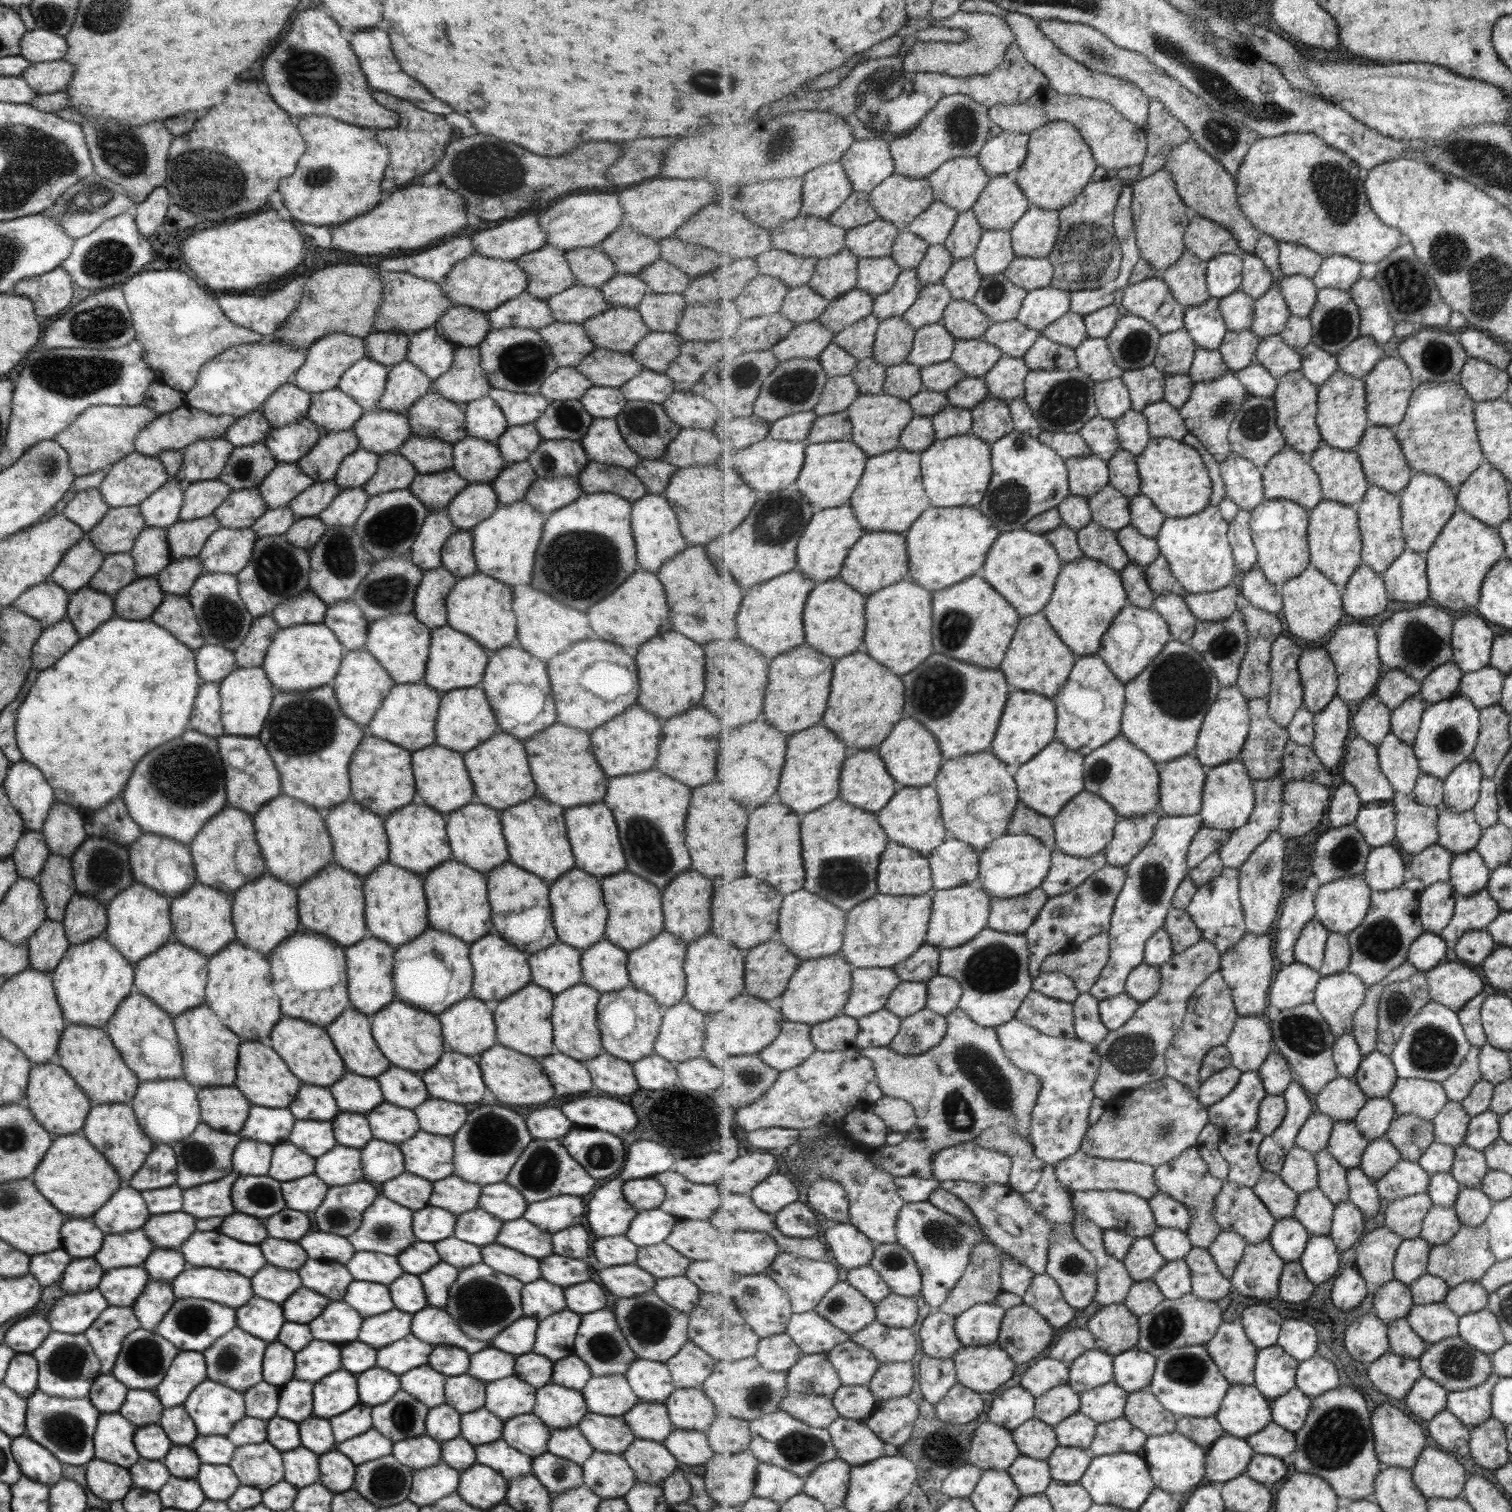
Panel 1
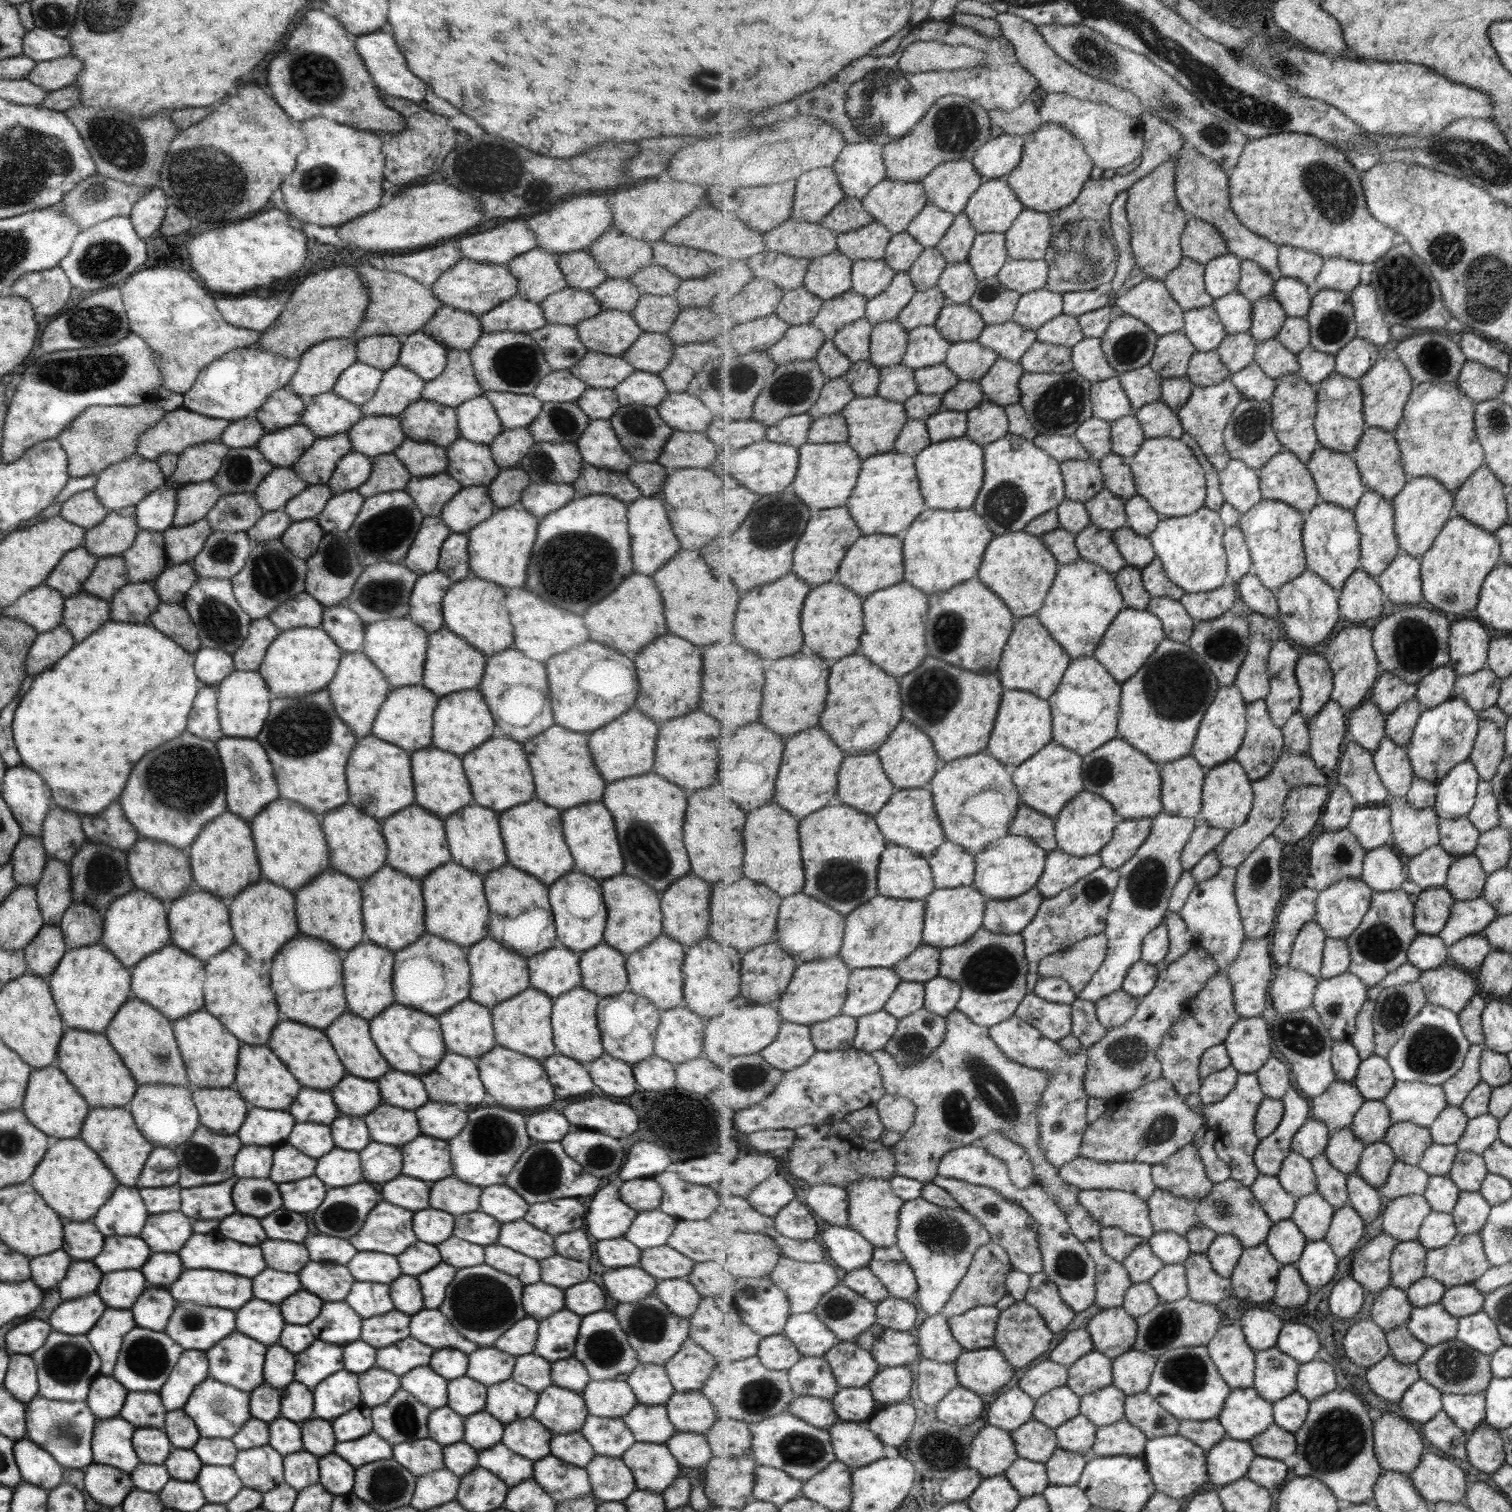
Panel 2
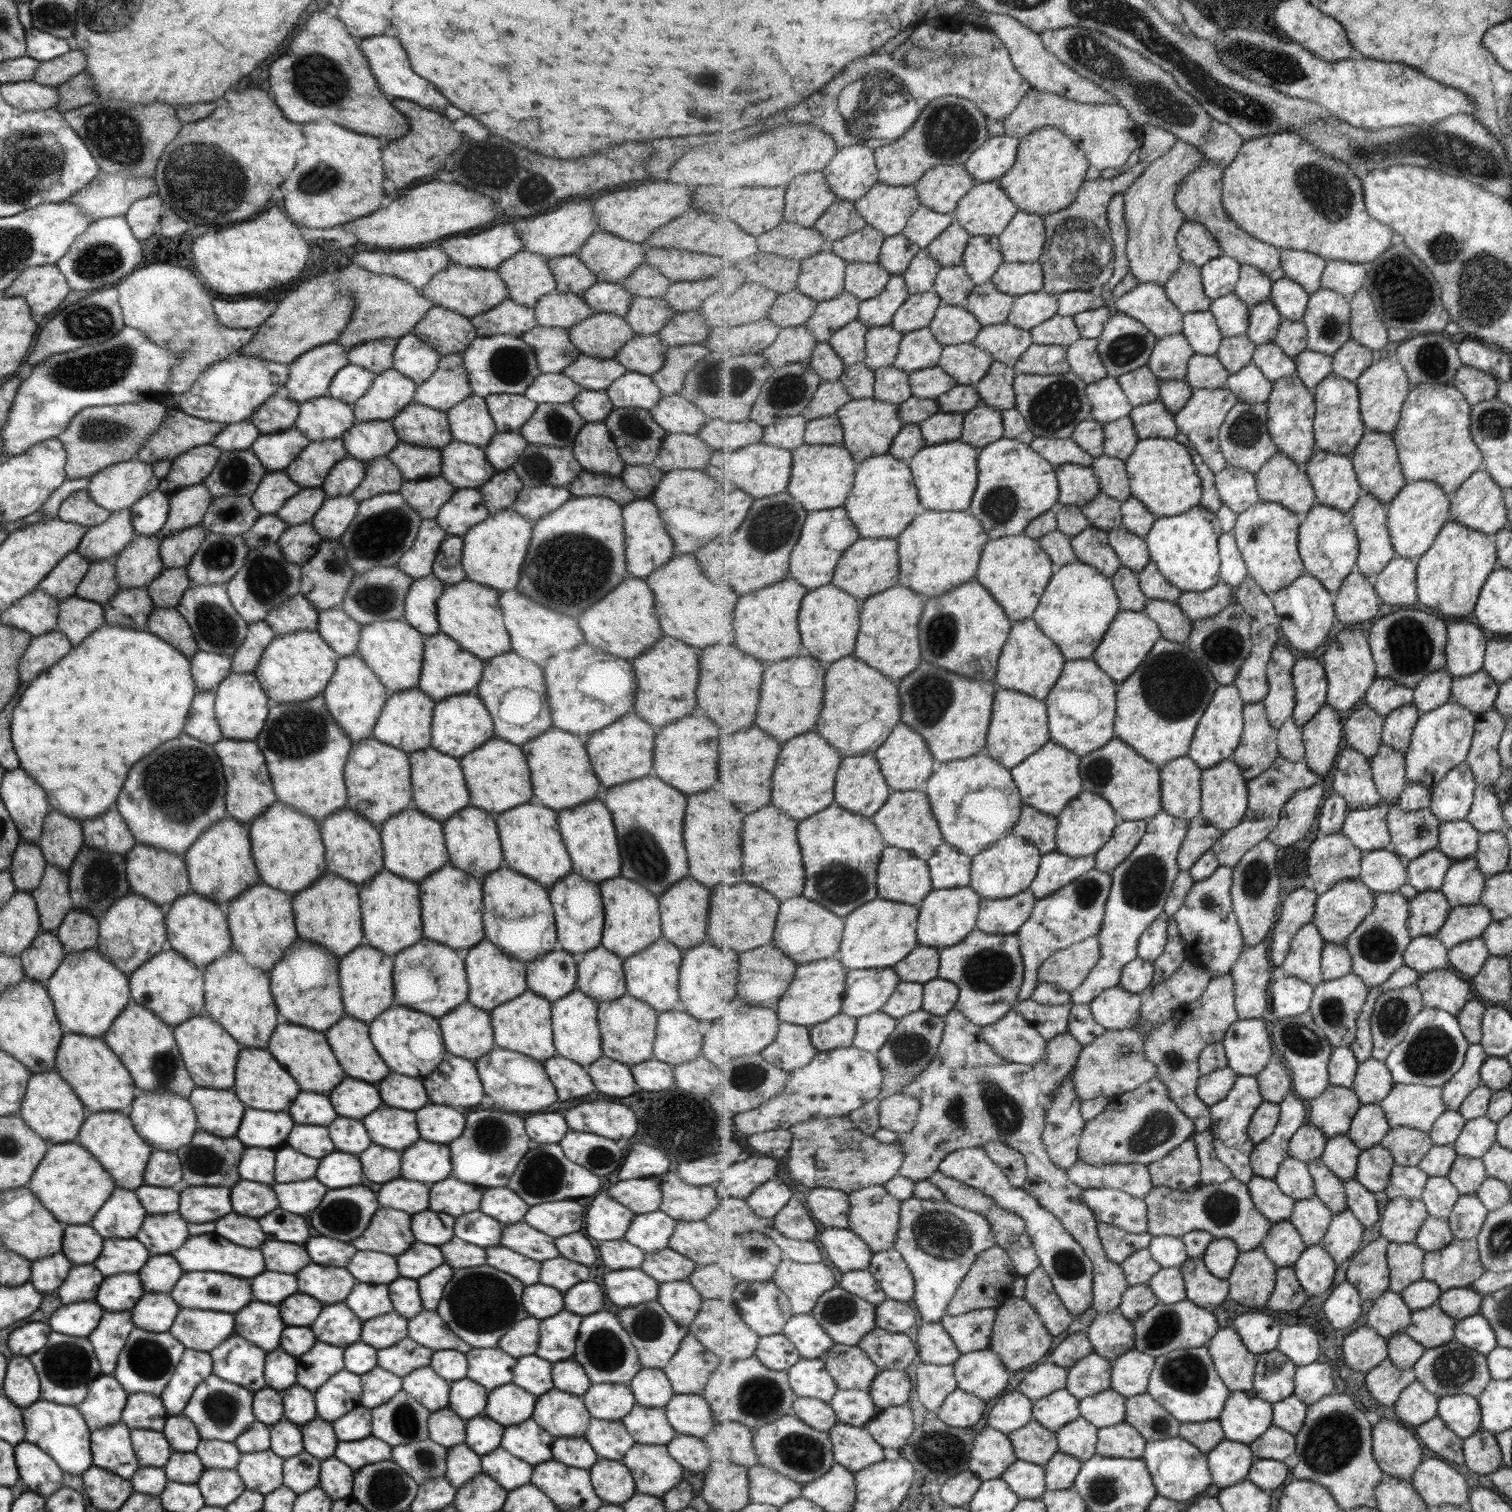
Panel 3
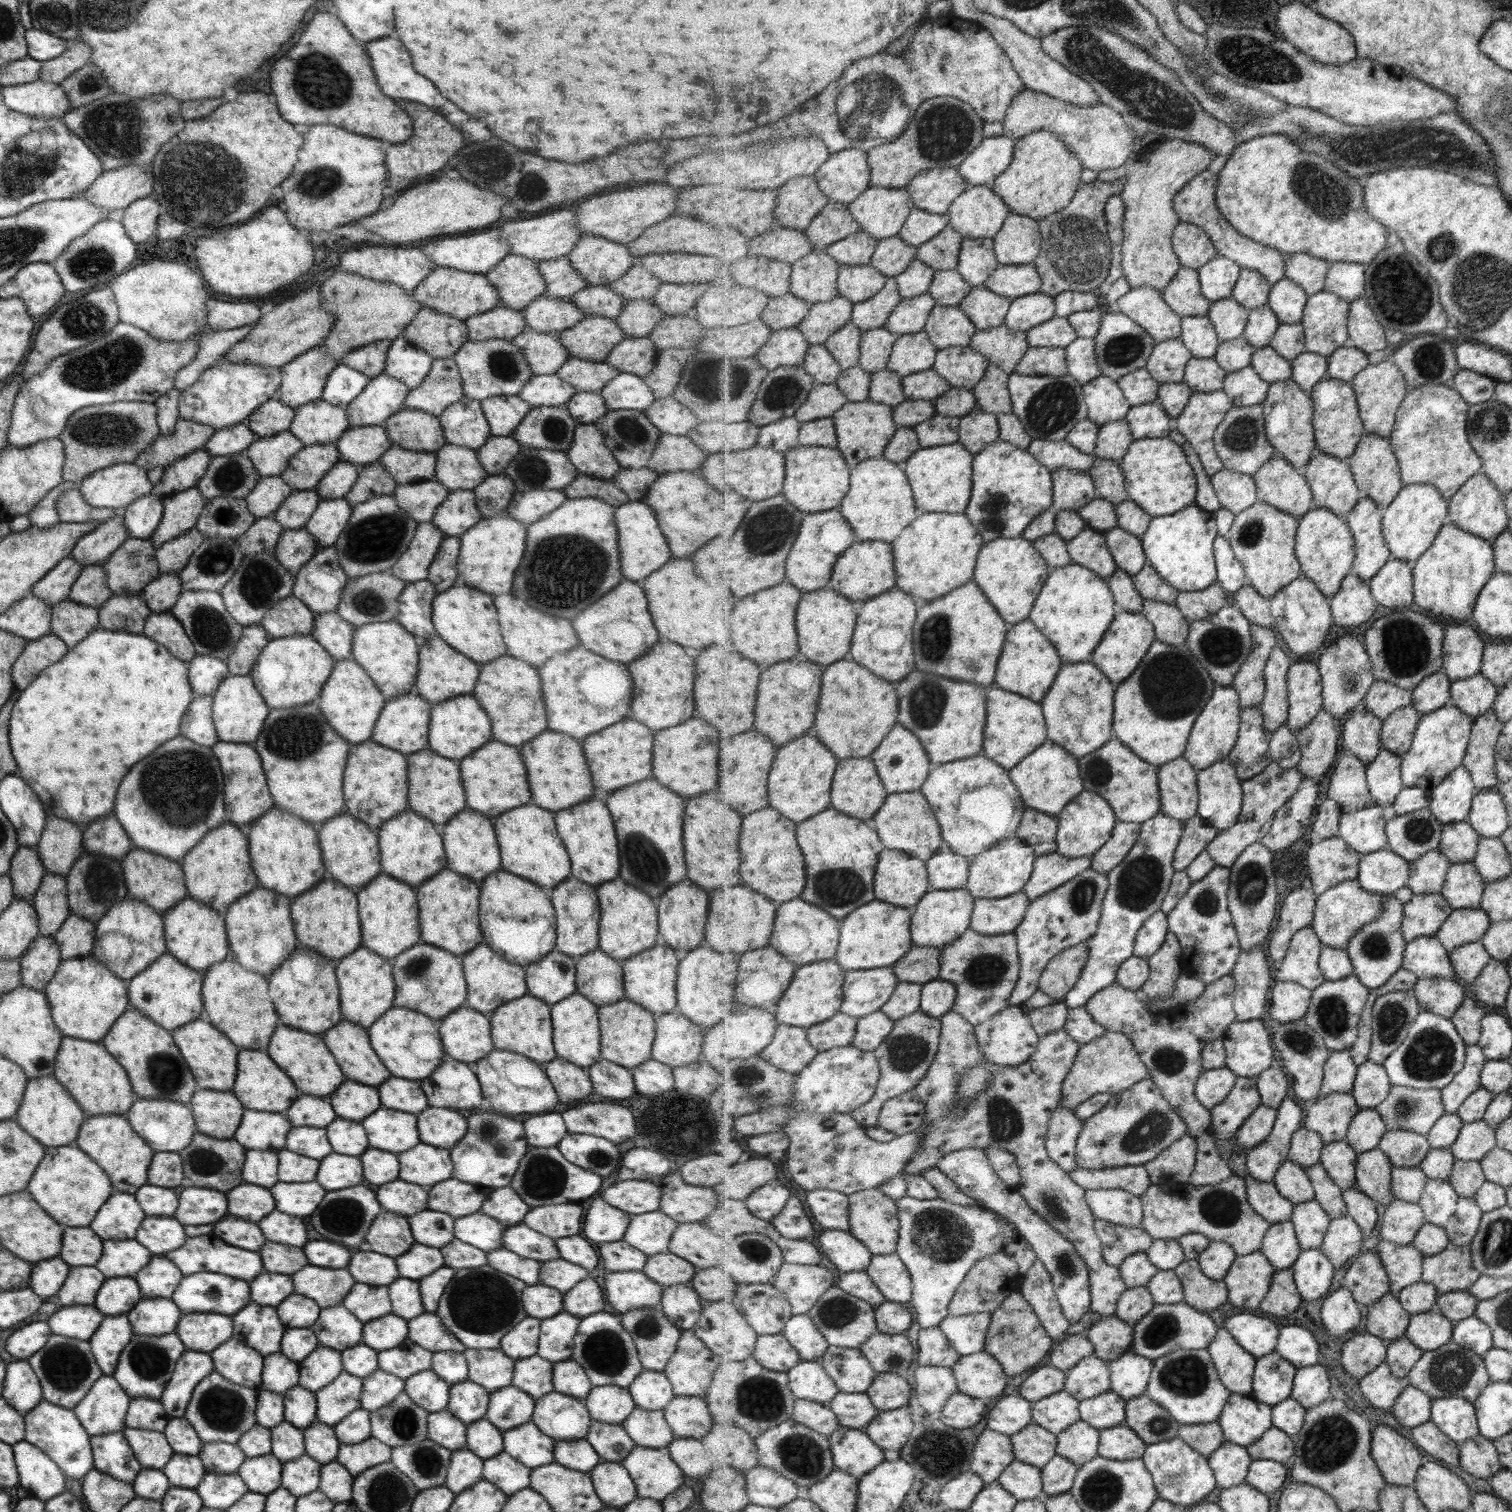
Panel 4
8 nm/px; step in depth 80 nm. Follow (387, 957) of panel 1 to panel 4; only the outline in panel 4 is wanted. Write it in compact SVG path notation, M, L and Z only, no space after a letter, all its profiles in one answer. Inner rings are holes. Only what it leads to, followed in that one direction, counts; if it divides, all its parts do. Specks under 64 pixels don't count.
M364 946L337 961L335 976L342 1020L355 1022L367 1029L386 1010L393 1006L394 982L391 978L391 961L384 959Z

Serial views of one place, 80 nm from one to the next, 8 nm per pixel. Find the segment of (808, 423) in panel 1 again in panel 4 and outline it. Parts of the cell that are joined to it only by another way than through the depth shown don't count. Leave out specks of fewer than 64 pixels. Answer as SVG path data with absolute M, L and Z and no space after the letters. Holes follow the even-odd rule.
M793 416L762 426L758 446L774 448L783 453L798 447L802 424L803 422Z

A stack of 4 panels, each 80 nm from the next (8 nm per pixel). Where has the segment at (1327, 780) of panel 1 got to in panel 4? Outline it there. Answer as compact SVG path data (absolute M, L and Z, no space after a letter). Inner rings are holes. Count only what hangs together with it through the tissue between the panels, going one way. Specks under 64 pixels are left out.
M1275 760L1262 773L1243 780L1243 806L1238 823L1230 829L1221 831L1217 838L1207 846L1206 850L1209 855L1218 865L1231 868L1247 847L1254 845L1256 842L1263 842L1274 825L1274 818L1278 810L1298 792L1299 788L1303 788L1303 782L1306 778L1307 776L1298 769L1298 766L1286 768Z

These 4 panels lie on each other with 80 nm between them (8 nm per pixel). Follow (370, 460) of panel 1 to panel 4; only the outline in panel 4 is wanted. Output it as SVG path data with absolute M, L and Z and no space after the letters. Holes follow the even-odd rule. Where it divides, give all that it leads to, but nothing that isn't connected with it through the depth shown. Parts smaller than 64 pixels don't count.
M337 461L314 486L320 500L344 498L357 478L356 466Z

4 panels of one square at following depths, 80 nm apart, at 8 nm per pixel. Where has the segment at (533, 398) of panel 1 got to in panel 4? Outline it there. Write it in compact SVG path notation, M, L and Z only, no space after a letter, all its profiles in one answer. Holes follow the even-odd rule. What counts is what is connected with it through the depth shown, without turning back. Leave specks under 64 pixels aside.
M518 395L495 396L479 401L490 436L510 436L531 408Z

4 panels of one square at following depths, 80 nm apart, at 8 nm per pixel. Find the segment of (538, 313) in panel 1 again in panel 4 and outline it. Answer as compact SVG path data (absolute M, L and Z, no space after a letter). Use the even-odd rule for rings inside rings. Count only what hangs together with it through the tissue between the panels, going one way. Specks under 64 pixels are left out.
M502 305L470 316L464 320L464 323L469 342L481 342L489 338L510 341L514 336L526 330L522 311L511 310Z

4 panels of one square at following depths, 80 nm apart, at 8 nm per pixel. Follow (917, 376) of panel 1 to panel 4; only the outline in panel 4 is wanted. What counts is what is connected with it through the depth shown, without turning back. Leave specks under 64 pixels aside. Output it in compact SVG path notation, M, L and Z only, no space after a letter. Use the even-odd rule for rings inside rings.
M888 368L872 374L870 399L886 405L896 406L908 400L904 393L903 378Z

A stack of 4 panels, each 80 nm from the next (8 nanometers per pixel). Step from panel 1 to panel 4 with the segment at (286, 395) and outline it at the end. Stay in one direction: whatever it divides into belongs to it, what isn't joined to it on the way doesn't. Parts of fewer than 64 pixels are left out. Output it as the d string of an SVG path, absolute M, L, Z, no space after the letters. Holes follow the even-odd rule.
M272 397L260 404L244 422L255 438L263 439L288 430L293 415L294 410L290 406Z

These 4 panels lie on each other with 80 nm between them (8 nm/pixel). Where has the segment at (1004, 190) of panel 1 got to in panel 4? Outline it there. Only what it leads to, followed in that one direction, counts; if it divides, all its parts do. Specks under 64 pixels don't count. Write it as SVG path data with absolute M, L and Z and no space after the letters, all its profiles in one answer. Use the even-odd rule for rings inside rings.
M989 185L971 186L949 209L950 224L965 238L995 239L1012 210Z

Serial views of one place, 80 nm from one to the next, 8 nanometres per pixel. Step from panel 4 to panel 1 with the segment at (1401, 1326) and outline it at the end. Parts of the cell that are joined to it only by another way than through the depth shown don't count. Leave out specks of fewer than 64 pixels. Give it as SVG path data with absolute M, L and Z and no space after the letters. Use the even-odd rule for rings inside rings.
M1394 1279L1381 1285L1373 1300L1373 1309L1387 1325L1405 1318L1414 1308L1414 1295L1409 1284Z

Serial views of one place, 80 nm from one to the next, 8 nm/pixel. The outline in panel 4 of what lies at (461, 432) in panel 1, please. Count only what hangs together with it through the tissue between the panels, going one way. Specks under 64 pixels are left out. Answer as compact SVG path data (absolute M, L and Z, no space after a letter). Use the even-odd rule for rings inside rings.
M401 408L385 419L383 427L386 430L388 443L391 446L403 447L405 450L434 453L446 444L438 417L414 408Z

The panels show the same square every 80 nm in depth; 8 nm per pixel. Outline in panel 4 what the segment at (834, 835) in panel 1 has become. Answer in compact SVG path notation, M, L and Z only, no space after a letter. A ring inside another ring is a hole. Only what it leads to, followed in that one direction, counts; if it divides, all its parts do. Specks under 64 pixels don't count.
M831 807L806 821L798 823L798 843L806 858L807 888L801 898L830 911L835 918L843 920L860 906L875 900L875 875L881 854L886 850L882 838L870 821L853 818Z

